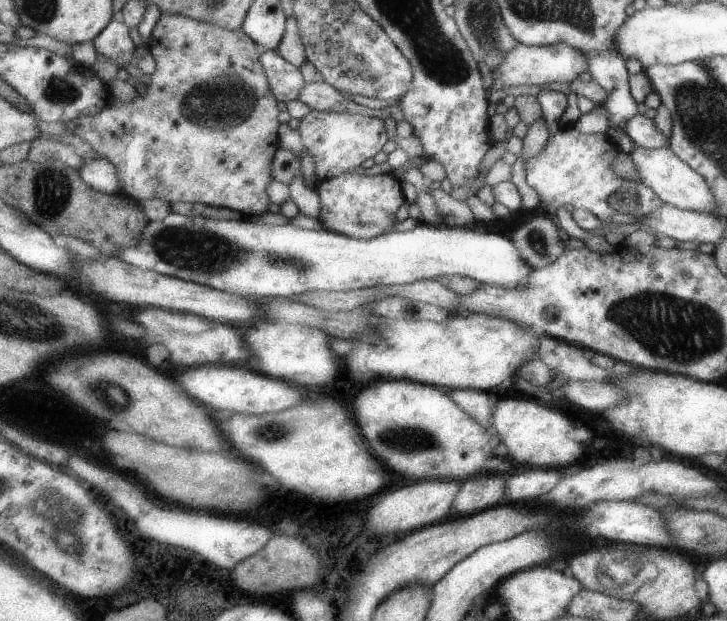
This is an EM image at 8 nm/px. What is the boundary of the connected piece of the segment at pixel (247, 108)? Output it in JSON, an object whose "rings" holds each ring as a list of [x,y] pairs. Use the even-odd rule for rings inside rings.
{"rings":[[[162,12],[147,44],[155,58],[155,62],[157,62],[157,70],[151,75],[151,82],[143,96],[139,96],[133,102],[121,102],[121,100],[111,99],[99,114],[81,116],[69,123],[65,123],[64,126],[73,135],[89,143],[99,156],[109,160],[117,168],[117,176],[119,176],[123,194],[136,199],[138,202],[160,199],[171,204],[178,201],[190,204],[201,203],[239,211],[247,218],[265,214],[272,204],[268,190],[274,180],[272,165],[277,150],[280,148],[279,128],[281,128],[281,122],[279,122],[279,106],[277,106],[280,100],[275,98],[275,94],[269,88],[267,72],[265,72],[263,62],[259,58],[263,49],[251,39],[251,36],[245,33],[244,29],[229,31],[221,28],[221,26],[215,26],[215,24],[209,24],[209,22],[199,22],[195,18],[189,18],[189,16],[183,16],[183,14],[173,14],[173,12]]]}

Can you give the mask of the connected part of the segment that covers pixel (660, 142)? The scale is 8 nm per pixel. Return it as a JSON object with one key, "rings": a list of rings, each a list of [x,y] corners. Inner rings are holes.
{"rings":[[[644,115],[631,116],[625,122],[623,133],[631,139],[636,147],[645,149],[668,147],[667,138],[661,132],[657,132],[657,128],[655,128],[652,120]]]}

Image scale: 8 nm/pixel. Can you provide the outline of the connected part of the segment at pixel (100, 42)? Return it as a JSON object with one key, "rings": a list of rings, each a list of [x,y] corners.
{"rings":[[[116,17],[97,38],[94,44],[100,55],[113,60],[113,64],[124,68],[127,64],[135,61],[135,42],[131,38],[129,26],[124,24],[120,17]]]}

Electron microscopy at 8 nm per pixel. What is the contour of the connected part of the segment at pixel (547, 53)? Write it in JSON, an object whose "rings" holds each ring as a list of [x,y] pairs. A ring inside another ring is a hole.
{"rings":[[[518,43],[507,54],[503,54],[501,64],[495,66],[493,70],[489,70],[489,72],[493,79],[494,88],[496,86],[542,85],[552,82],[569,84],[579,74],[585,72],[587,62],[581,56],[583,56],[581,52],[577,54],[577,50],[569,48],[567,44],[534,46]]]}

